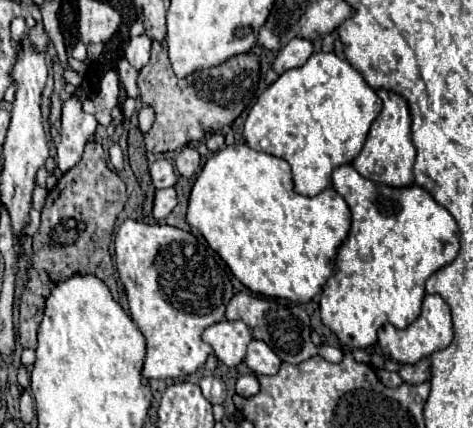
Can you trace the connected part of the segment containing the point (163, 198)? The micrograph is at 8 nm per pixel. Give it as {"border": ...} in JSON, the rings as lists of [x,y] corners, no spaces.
{"border":[[[173,187],[157,191],[157,193],[155,193],[153,217],[155,217],[157,221],[163,221],[163,219],[173,211],[175,205],[177,205],[177,195],[175,195],[175,189],[173,189]]]}

